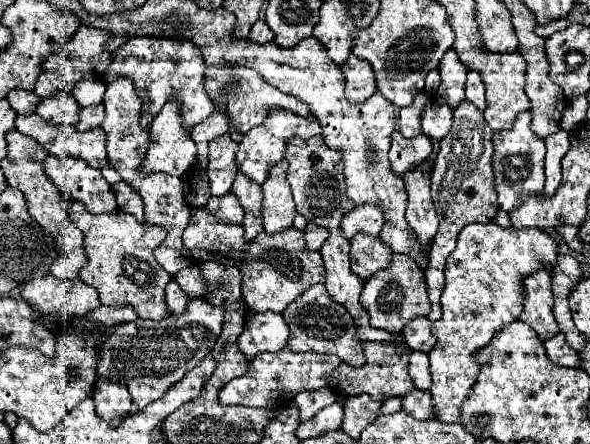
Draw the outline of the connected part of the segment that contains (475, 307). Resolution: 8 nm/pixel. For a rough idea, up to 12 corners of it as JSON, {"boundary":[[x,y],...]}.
{"boundary":[[467,224],[431,328],[437,420],[461,420],[477,352],[553,268],[537,228]]}

